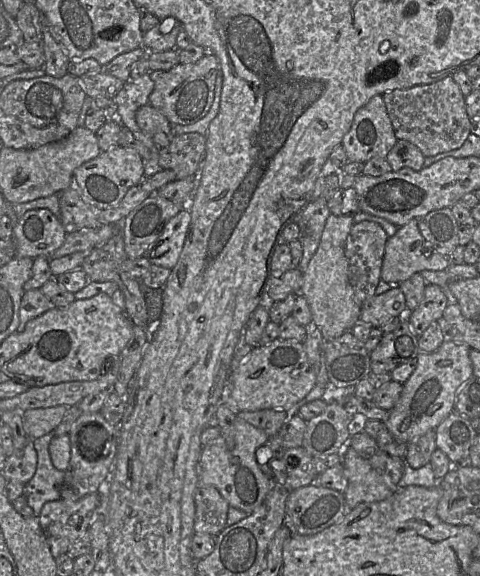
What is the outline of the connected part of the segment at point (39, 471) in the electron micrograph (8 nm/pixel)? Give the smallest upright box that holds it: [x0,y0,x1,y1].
[23,432,65,516]

